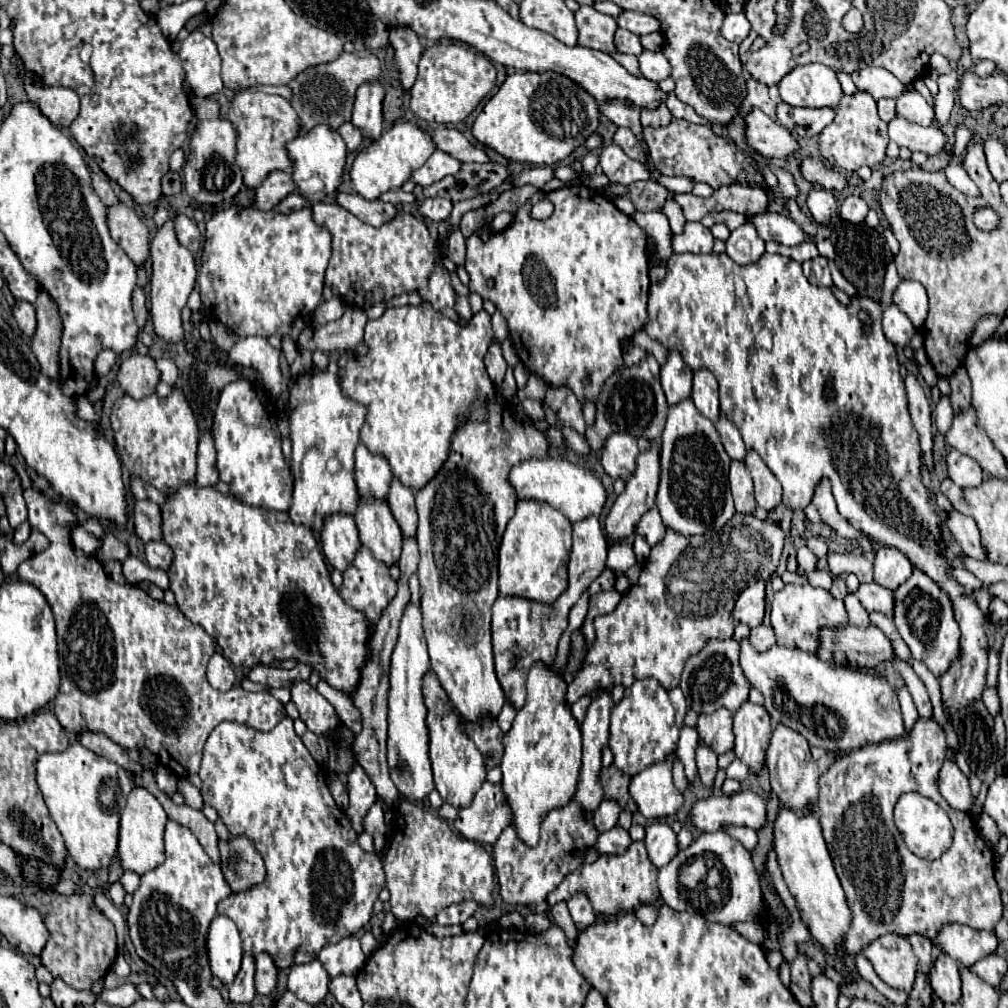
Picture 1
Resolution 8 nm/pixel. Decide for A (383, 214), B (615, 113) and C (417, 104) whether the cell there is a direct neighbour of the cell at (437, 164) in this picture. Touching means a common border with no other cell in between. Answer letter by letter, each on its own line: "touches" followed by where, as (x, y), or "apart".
A: apart
B: apart
C: apart

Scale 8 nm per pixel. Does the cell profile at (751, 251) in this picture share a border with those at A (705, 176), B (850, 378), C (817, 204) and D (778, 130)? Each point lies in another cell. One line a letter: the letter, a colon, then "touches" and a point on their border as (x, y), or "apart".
A: apart
B: touches (734, 261)
C: apart
D: apart

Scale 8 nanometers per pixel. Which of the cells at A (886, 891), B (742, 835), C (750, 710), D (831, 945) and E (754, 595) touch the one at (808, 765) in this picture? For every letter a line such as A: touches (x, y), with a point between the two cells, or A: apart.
A: touches (818, 789)
B: apart
C: touches (768, 744)
D: touches (795, 809)
E: apart

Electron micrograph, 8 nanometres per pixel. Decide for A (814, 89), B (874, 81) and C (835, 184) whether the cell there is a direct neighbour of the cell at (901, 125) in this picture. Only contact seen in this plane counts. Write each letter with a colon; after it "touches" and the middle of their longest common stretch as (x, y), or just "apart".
A: apart
B: apart
C: apart

